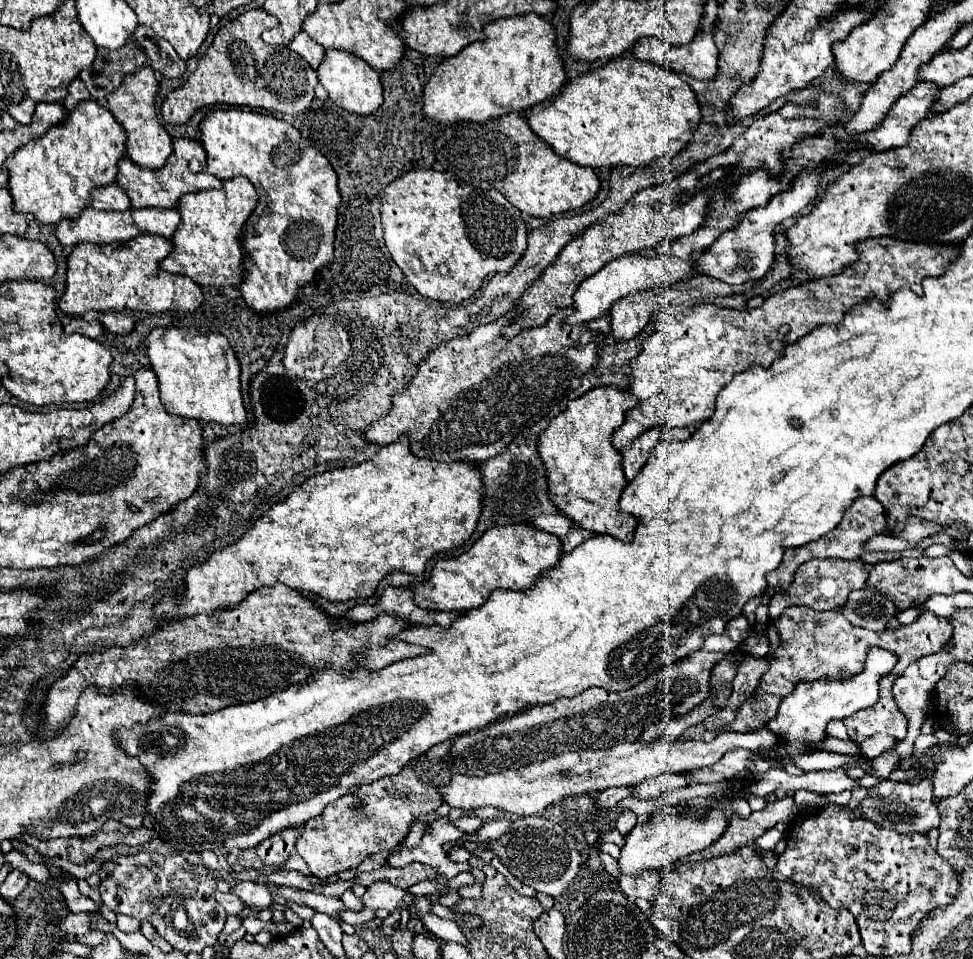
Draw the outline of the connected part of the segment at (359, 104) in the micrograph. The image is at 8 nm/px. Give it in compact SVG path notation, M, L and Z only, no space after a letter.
M327 50L325 60L317 70L319 82L329 92L329 98L343 110L353 114L373 114L383 102L383 86L379 74L365 64L359 56L343 52L343 50Z

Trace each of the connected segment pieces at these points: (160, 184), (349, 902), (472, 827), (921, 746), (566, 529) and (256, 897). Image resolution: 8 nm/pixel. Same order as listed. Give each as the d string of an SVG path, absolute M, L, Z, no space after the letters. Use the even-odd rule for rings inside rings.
M177 138L173 142L173 154L167 158L167 164L159 170L149 170L149 168L139 168L133 164L129 158L119 160L119 174L117 174L117 184L123 186L123 190L129 194L133 208L167 208L173 210L177 208L179 200L189 194L189 192L203 192L203 190L219 190L223 184L209 172L205 172L205 150L199 142L191 138ZM191 160L199 160L201 170L193 172L189 168Z
M349 890L349 892L345 892L345 894L341 896L341 900L343 900L343 904L345 904L345 908L347 908L347 910L359 912L359 910L363 910L363 908L365 908L365 906L363 906L363 900L361 900L361 898L355 898L351 890Z
M465 817L450 822L465 833L472 833L481 828L481 826L484 824L482 819L476 817Z
M920 734L917 737L917 742L915 742L915 750L917 752L923 752L923 750L928 750L935 744L937 744L938 739L934 736L934 734Z
M543 514L543 516L533 518L531 524L533 524L535 528L545 530L545 532L551 532L551 534L555 534L555 536L559 536L559 538L567 536L567 534L571 532L571 526L573 526L573 522L571 522L567 516L563 516L563 514L549 514L549 516Z
M237 882L235 888L231 888L233 894L237 894L247 908L251 910L263 910L273 904L273 896L269 892L269 886L263 882Z

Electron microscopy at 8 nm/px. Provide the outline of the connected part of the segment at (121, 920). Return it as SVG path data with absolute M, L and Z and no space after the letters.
M117 916L117 928L123 932L135 932L141 928L141 922L135 918L127 918L127 916Z

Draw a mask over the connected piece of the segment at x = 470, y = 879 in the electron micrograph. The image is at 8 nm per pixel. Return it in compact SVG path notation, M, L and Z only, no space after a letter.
M459 872L453 880L451 880L451 886L449 886L449 892L453 892L453 886L455 890L459 890L461 886L473 886L475 884L475 876L471 872Z

